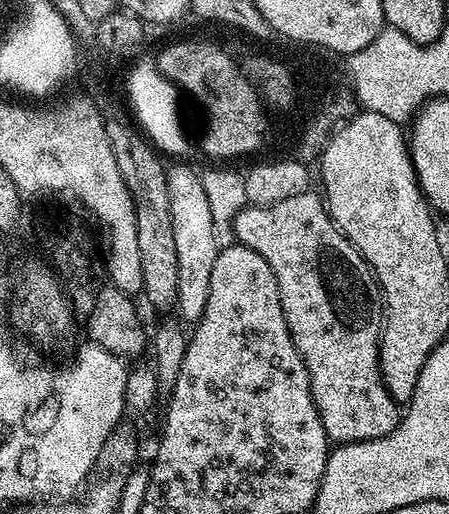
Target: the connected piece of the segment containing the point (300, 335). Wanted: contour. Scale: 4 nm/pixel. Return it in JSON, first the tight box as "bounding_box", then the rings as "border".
{"bounding_box":[233,190,400,445],"border":[[[311,190],[284,202],[250,204],[235,214],[233,234],[237,243],[256,250],[272,266],[286,325],[306,364],[326,435],[340,445],[392,431],[400,419],[400,406],[386,389],[378,361],[382,289],[369,262],[334,224],[323,197]]]}

